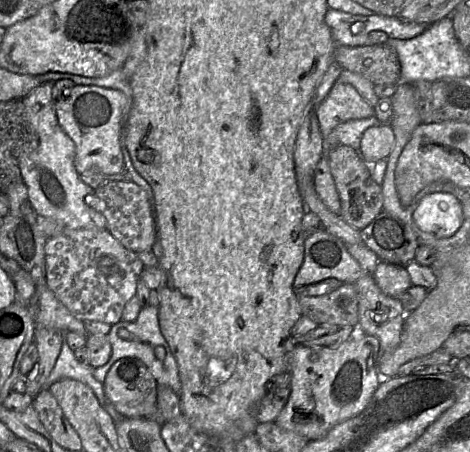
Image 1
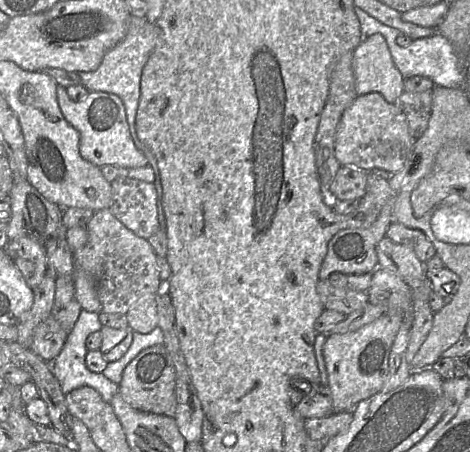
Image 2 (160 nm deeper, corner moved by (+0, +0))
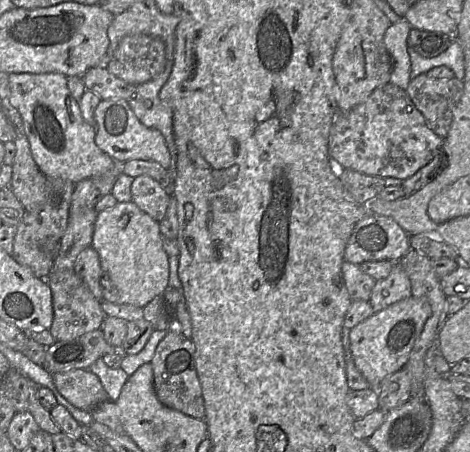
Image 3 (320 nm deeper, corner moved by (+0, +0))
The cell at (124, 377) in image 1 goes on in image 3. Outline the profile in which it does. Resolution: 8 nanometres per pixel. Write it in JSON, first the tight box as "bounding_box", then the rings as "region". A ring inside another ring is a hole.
{"bounding_box":[152,328,205,419],"region":[[[178,328],[168,331],[158,344],[152,361],[154,388],[160,402],[196,419],[205,418],[202,388],[195,365],[195,346]]]}

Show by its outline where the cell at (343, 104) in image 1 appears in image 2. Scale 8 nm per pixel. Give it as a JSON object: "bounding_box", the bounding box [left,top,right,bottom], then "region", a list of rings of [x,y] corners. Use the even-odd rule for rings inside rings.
{"bounding_box":[334,92,416,174],"region":[[[377,92],[358,95],[344,110],[334,141],[335,158],[341,166],[351,166],[367,173],[373,169],[391,174],[405,165],[416,141],[411,134],[404,113]]]}

